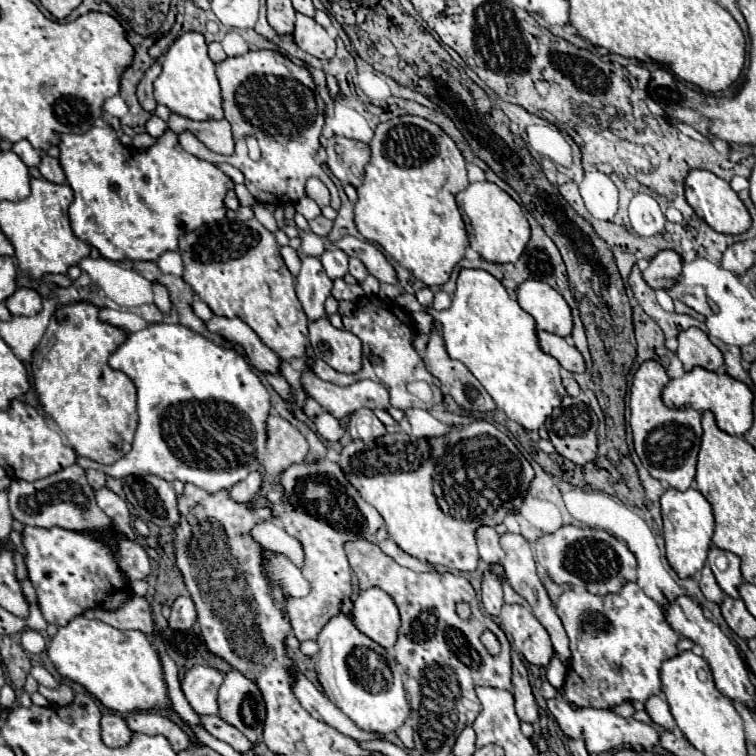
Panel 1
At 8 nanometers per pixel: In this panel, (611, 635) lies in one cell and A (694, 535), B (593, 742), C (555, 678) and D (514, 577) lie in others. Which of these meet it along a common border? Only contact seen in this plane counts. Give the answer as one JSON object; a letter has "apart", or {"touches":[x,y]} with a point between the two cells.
{"A":"apart","B":{"touches":[595,707]},"C":{"touches":[565,677]},"D":{"touches":[566,634]}}

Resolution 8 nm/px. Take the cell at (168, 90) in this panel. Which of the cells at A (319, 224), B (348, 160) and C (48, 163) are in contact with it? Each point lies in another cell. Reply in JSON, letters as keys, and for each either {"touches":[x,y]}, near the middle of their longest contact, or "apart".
{"A":"apart","B":"apart","C":"apart"}

